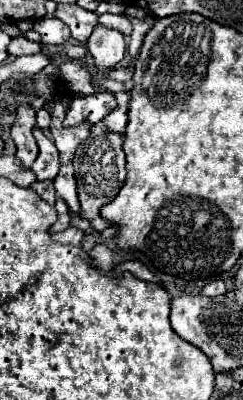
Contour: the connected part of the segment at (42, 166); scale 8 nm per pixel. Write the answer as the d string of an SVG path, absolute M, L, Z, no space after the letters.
M35 128L33 130L33 136L37 140L37 146L39 146L39 156L37 160L33 162L31 170L35 172L37 180L53 180L59 172L59 156L57 156L57 148L53 144L53 140L45 138L45 134Z

